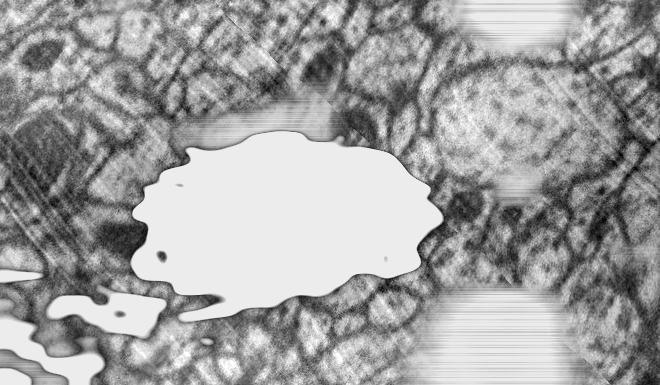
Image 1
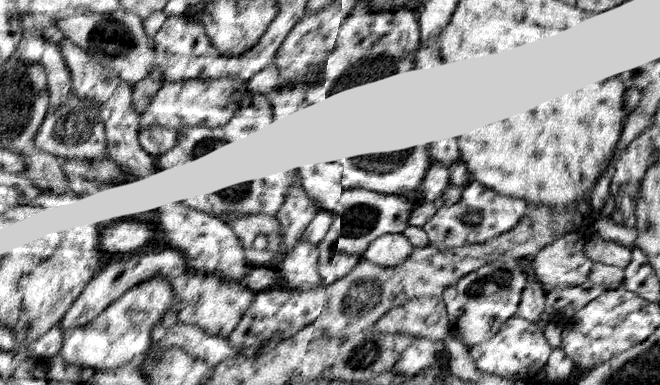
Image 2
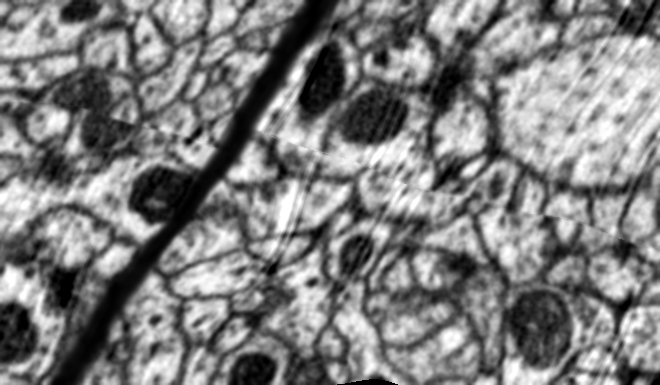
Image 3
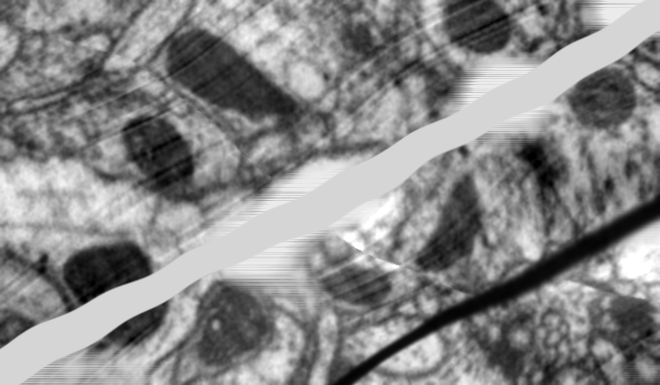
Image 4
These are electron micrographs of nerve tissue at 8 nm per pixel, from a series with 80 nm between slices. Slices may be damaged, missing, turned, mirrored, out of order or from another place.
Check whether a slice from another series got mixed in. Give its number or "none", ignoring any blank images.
4

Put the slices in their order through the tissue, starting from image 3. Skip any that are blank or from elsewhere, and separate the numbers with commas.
3, 1, 2

